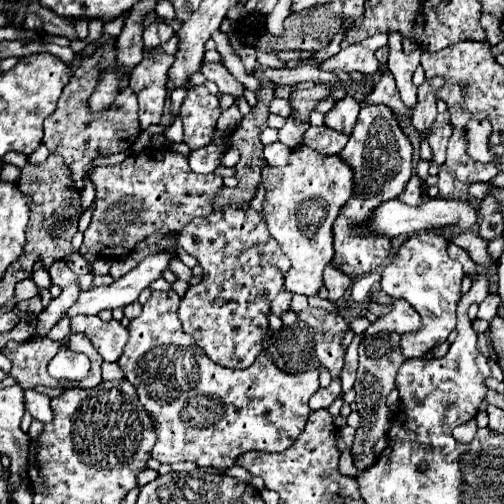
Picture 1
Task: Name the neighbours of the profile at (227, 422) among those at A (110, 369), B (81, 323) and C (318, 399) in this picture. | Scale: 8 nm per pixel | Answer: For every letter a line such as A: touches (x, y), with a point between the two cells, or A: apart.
A: touches (121, 369)
B: touches (125, 344)
C: touches (309, 400)

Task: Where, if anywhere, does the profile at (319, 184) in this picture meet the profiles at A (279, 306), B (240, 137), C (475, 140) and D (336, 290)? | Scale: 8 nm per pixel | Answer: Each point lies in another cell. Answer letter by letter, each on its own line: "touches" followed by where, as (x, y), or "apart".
A: touches (288, 291)
B: touches (260, 172)
C: apart
D: touches (322, 274)

